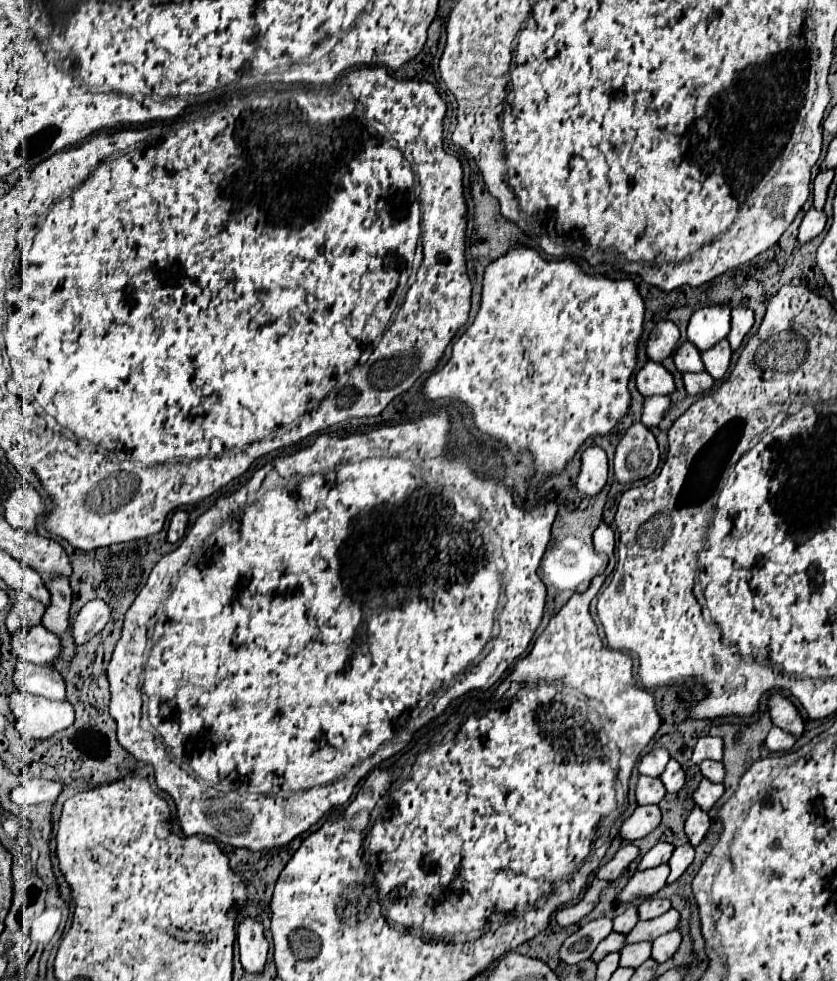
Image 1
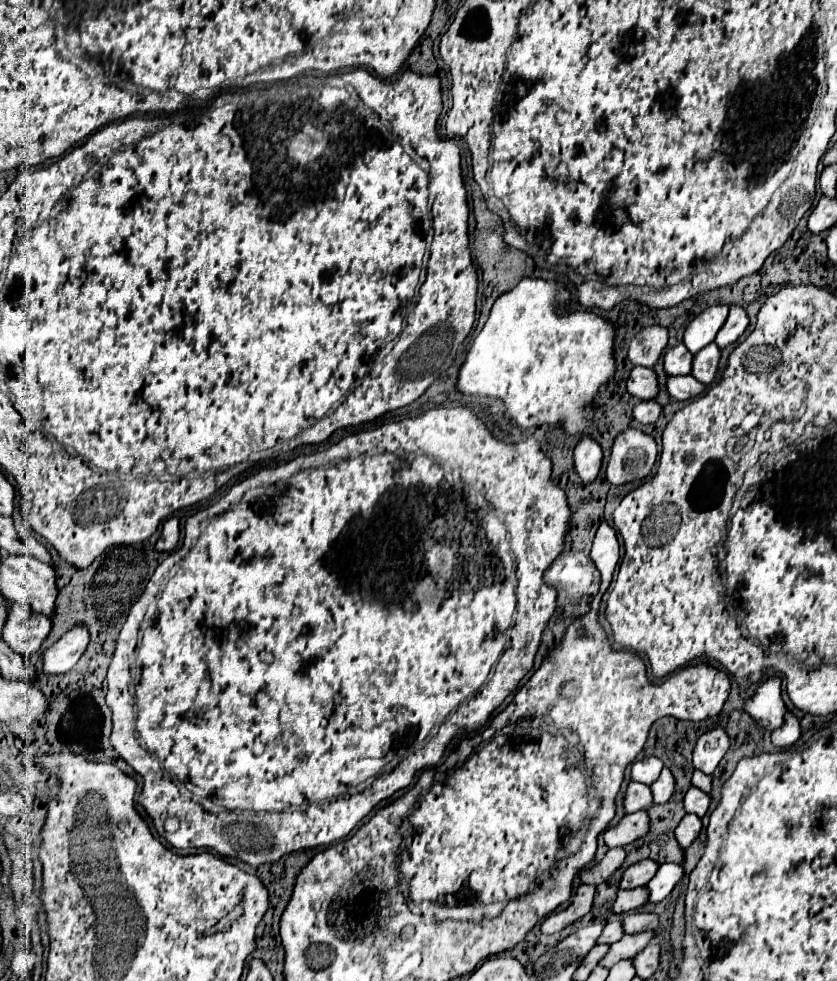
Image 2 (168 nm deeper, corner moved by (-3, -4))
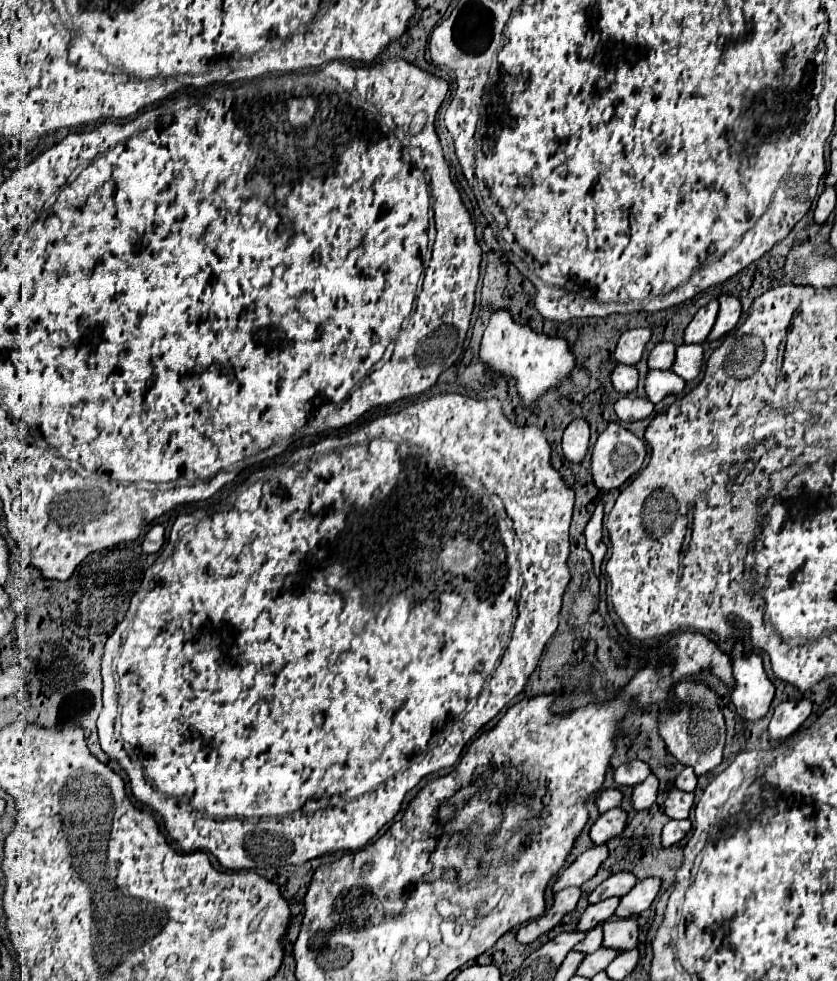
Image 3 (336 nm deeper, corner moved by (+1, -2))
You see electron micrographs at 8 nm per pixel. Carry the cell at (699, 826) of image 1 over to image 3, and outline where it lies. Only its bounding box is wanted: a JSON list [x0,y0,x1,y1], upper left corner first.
[662,820,690,846]

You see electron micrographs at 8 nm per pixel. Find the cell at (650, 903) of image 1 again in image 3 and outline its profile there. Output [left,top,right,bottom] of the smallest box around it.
[604,918,638,950]

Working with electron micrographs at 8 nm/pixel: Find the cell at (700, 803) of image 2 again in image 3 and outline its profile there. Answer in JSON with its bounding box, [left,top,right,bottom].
[664,790,694,820]

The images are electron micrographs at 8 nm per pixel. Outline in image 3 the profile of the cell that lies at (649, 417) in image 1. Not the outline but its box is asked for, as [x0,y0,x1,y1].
[614,396,654,422]

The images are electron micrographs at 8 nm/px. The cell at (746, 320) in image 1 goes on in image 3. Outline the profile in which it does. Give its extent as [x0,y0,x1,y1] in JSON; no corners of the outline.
[708,294,742,340]

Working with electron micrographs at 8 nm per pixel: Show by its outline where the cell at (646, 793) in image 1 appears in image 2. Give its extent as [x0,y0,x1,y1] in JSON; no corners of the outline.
[624,782,652,812]

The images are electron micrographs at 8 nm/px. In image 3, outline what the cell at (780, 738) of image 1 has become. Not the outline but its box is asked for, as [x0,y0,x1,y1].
[768,698,812,738]

